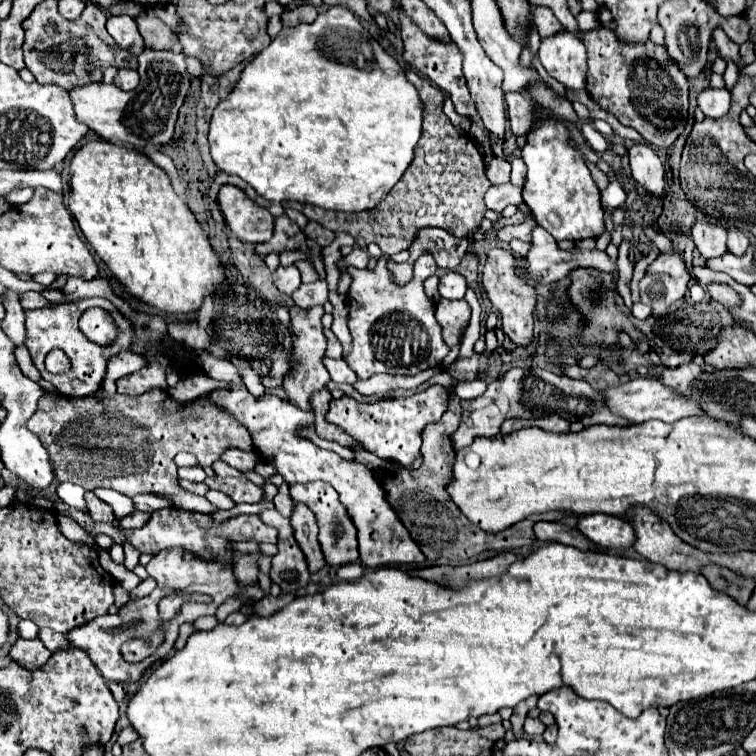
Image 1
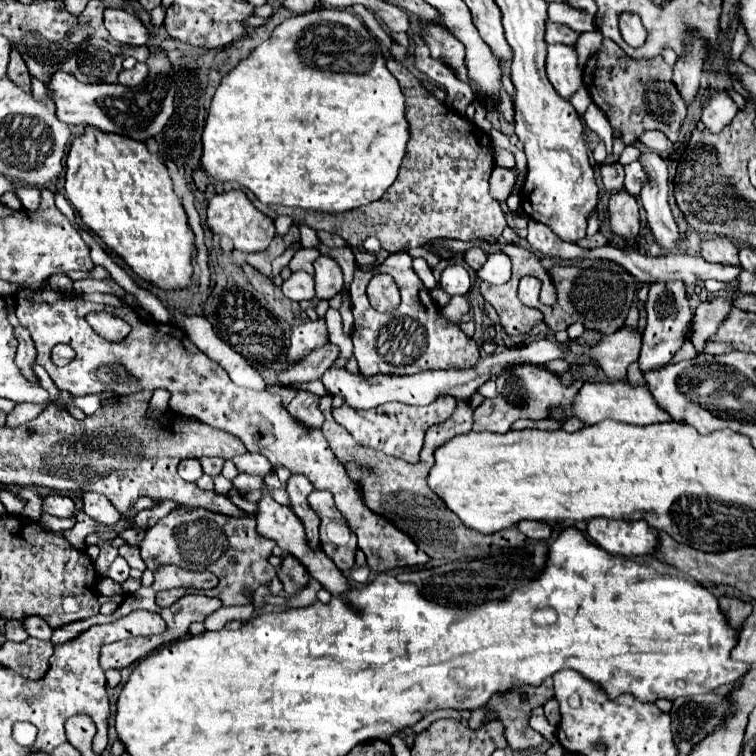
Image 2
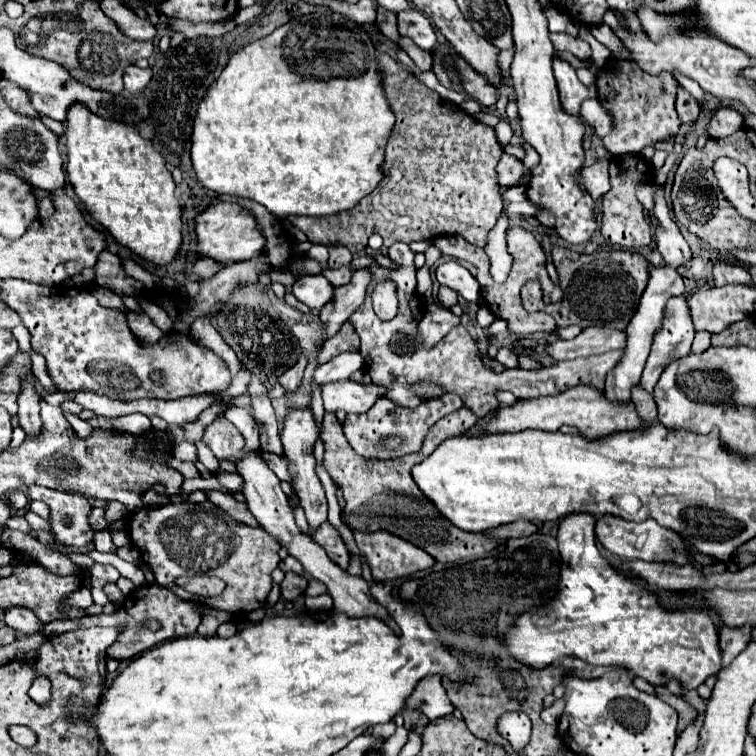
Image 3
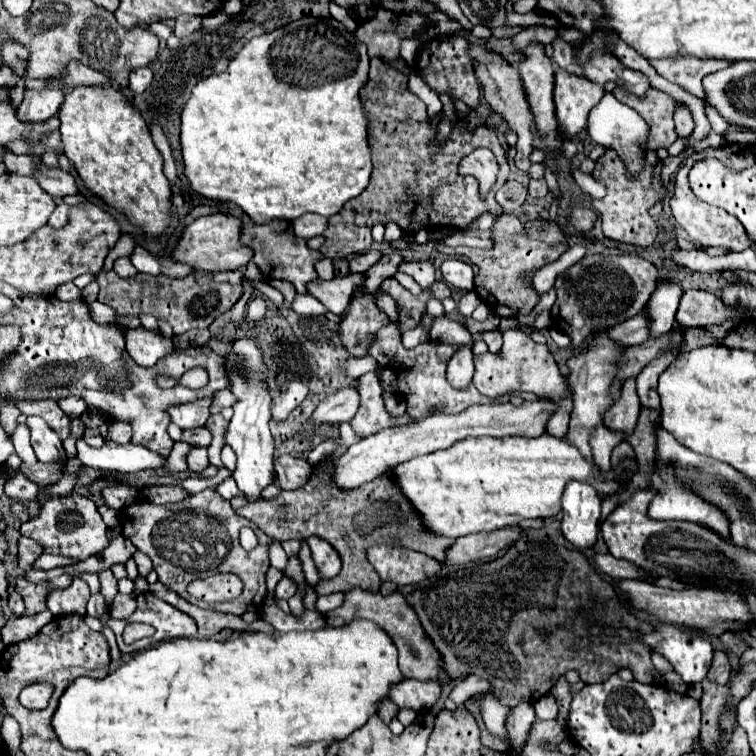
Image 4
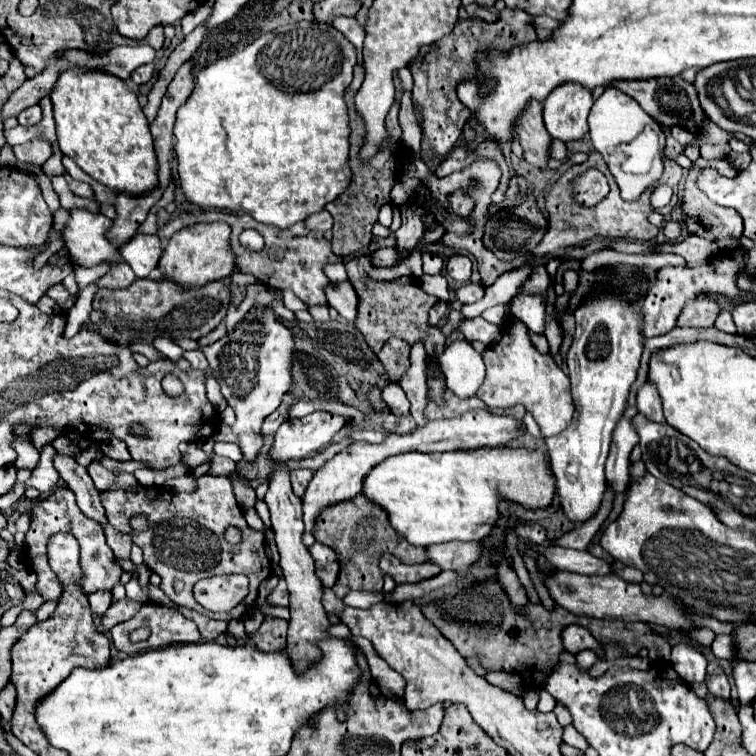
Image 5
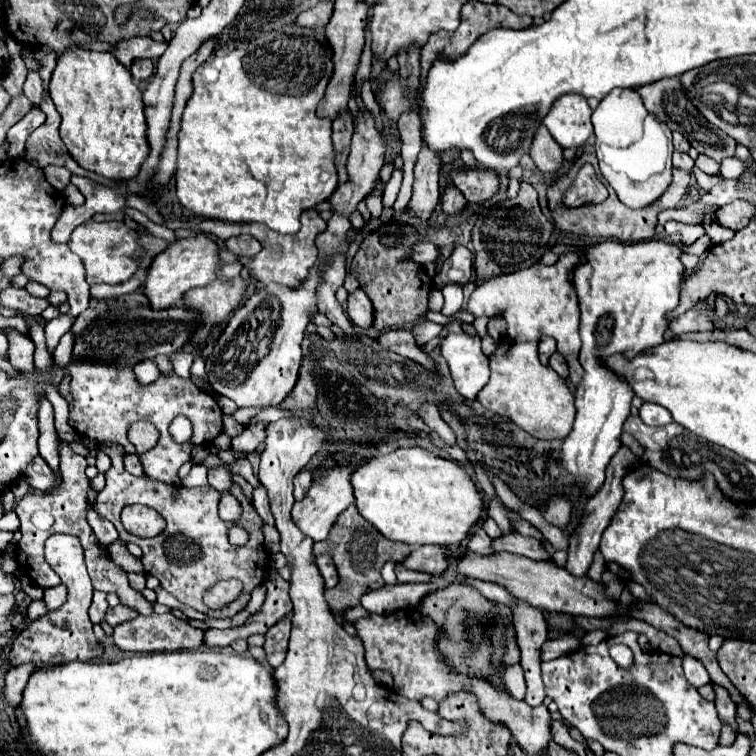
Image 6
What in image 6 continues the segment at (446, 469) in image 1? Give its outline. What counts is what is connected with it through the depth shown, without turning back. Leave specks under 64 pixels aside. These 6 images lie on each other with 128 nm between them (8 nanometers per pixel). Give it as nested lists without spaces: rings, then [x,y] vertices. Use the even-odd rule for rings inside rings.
[[[352,504],[352,508],[344,510],[340,514],[340,518],[336,520],[328,540],[322,540],[313,545],[314,559],[321,554],[330,554],[338,568],[338,576],[340,576],[338,584],[332,590],[324,592],[324,596],[328,596],[328,606],[330,606],[330,612],[336,618],[336,622],[346,624],[346,620],[344,620],[346,608],[360,606],[360,598],[366,592],[384,586],[380,570],[386,560],[402,562],[402,558],[408,556],[410,550],[412,548],[406,544],[396,544],[392,540],[384,540],[384,536],[380,536],[380,532],[376,532],[376,528],[372,528],[368,522],[362,520],[362,516],[356,512],[354,504]]]

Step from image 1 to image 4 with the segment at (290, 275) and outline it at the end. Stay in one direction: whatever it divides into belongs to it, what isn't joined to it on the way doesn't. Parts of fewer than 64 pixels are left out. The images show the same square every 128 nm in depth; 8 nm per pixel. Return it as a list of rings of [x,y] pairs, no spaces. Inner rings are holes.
[[[354,274],[346,278],[334,278],[328,282],[318,278],[312,284],[308,284],[308,292],[314,298],[318,298],[330,312],[344,316],[354,294]]]

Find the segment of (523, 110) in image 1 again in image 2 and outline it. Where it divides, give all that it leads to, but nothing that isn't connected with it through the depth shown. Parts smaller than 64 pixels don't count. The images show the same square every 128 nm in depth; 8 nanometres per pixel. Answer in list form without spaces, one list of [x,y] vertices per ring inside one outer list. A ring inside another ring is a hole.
[[[500,90],[500,98],[498,98],[498,104],[496,104],[496,110],[498,112],[502,112],[504,114],[504,118],[506,120],[514,120],[514,108],[512,108],[512,98],[504,92],[504,90]]]

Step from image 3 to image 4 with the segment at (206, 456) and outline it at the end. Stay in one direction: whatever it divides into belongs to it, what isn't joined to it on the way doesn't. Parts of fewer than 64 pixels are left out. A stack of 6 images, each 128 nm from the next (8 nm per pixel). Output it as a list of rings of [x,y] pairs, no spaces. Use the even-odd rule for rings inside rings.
[[[202,426],[202,428],[192,428],[192,430],[184,430],[182,436],[184,442],[192,444],[192,446],[208,446],[212,440],[212,434]]]

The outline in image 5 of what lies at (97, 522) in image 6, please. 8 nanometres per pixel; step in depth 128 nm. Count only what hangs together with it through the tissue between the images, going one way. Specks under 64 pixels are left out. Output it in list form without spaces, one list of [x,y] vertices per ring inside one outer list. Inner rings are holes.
[[[58,454],[54,458],[54,466],[60,474],[60,478],[72,488],[72,492],[76,494],[76,500],[78,500],[78,506],[80,510],[96,520],[98,524],[106,526],[108,524],[108,518],[106,518],[106,512],[104,512],[104,506],[100,504],[100,496],[98,496],[98,490],[92,482],[92,478],[88,476],[86,468],[82,468],[74,458],[70,456],[62,456]]]

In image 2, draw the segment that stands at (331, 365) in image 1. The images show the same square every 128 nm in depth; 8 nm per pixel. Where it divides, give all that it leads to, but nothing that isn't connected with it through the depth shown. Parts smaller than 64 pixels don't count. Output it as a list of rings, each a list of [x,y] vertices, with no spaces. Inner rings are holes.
[[[586,330],[580,338],[576,340],[568,340],[568,344],[560,344],[560,342],[552,342],[548,338],[542,338],[542,340],[534,340],[522,348],[516,348],[516,350],[510,350],[510,348],[500,348],[498,354],[492,354],[492,356],[484,356],[480,360],[480,368],[470,368],[470,370],[436,370],[436,372],[420,372],[420,374],[414,374],[414,376],[388,376],[388,374],[376,374],[376,376],[354,376],[350,374],[348,370],[344,368],[330,368],[324,372],[324,376],[320,378],[328,390],[328,394],[334,398],[334,396],[340,396],[348,406],[352,408],[358,408],[358,410],[364,410],[364,408],[376,408],[380,404],[386,404],[386,402],[404,402],[404,404],[416,404],[416,406],[426,406],[426,404],[432,404],[436,402],[440,396],[454,396],[454,398],[462,398],[462,400],[468,400],[468,396],[472,396],[472,392],[476,392],[488,378],[492,376],[498,376],[504,368],[508,366],[514,366],[514,364],[520,364],[520,362],[528,362],[528,364],[534,364],[534,366],[542,366],[544,362],[548,360],[556,360],[556,358],[566,358],[568,350],[578,344],[582,348],[594,348],[596,344],[600,344],[604,340],[604,334],[598,332],[598,330]]]

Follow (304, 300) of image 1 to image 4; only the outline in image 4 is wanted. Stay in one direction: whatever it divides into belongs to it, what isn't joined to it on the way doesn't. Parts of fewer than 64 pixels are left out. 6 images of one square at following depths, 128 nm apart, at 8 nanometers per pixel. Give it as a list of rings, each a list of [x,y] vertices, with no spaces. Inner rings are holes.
[[[366,250],[364,254],[356,256],[354,260],[350,260],[350,272],[366,272],[368,268],[372,268],[378,260],[382,258],[380,250]]]

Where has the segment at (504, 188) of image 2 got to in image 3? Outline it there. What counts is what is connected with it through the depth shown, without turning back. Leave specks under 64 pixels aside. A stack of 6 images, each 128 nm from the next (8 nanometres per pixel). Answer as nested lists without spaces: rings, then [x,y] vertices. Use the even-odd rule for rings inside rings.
[[[502,154],[502,160],[500,160],[498,168],[496,168],[500,186],[502,188],[514,186],[522,178],[522,170],[524,170],[524,162],[522,160],[518,160],[512,154]]]

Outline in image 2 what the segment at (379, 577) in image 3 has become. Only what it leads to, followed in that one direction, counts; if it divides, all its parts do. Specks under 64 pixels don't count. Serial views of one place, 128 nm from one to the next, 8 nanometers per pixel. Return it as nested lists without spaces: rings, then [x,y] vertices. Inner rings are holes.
[[[28,294],[28,300],[18,300],[16,316],[20,324],[30,330],[30,336],[38,350],[36,358],[45,358],[44,369],[59,390],[63,385],[64,388],[60,391],[67,391],[73,396],[102,392],[128,396],[140,390],[168,390],[169,408],[174,412],[194,416],[204,424],[238,436],[246,444],[248,452],[260,452],[268,456],[272,466],[284,464],[294,474],[306,474],[318,490],[332,492],[336,508],[344,516],[350,530],[356,534],[358,548],[366,554],[372,572],[382,574],[394,568],[414,568],[430,562],[430,558],[406,534],[402,534],[382,516],[376,516],[362,506],[356,486],[350,482],[344,466],[328,448],[328,442],[324,440],[320,430],[308,430],[302,424],[296,424],[282,406],[280,396],[238,388],[236,384],[232,384],[228,372],[218,362],[200,352],[182,332],[182,328],[174,324],[146,322],[130,310],[110,308],[72,294],[64,296],[64,300],[54,300],[54,304],[36,302],[34,294]],[[102,310],[116,312],[116,316],[132,326],[130,334],[124,340],[108,342],[92,330],[86,316],[90,312]],[[60,342],[66,342],[78,354],[65,367],[56,366],[50,357],[50,350]]]

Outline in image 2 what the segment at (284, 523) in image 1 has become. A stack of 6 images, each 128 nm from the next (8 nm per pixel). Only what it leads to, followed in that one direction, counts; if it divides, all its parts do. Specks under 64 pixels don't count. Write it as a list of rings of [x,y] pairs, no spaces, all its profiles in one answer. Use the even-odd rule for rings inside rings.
[[[232,488],[232,490],[230,490],[230,500],[232,500],[240,510],[244,510],[246,514],[254,514],[254,512],[256,512],[256,504],[254,504],[254,502],[246,502],[244,498],[240,498],[236,488]],[[284,556],[282,566],[278,570],[278,578],[284,584],[286,596],[294,596],[298,590],[302,590],[308,584],[310,574],[306,572],[306,568],[296,558]]]

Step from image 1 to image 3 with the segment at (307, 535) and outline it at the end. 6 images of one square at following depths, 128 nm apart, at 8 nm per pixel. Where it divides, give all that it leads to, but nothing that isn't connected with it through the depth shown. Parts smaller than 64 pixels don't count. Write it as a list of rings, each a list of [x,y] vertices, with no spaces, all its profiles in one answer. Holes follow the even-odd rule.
[[[294,410],[286,416],[286,422],[284,422],[284,432],[282,432],[282,444],[284,444],[284,454],[288,456],[290,460],[290,472],[292,472],[292,478],[294,478],[294,490],[298,494],[298,500],[300,500],[300,506],[304,508],[306,512],[306,518],[308,518],[308,524],[310,528],[318,528],[322,522],[326,522],[326,516],[328,516],[328,502],[326,502],[326,496],[324,496],[324,488],[314,472],[314,466],[316,466],[316,460],[314,460],[314,454],[312,454],[312,448],[314,448],[314,442],[318,438],[318,428],[314,424],[314,418],[312,418],[312,412],[310,410]]]

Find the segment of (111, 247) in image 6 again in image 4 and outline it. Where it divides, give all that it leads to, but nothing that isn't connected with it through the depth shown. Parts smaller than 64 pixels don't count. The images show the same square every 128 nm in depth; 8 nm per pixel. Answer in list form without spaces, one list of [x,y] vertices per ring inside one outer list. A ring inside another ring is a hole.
[[[58,202],[58,206],[56,206],[56,210],[52,212],[48,224],[50,224],[52,228],[64,228],[64,226],[68,224],[68,220],[70,220],[68,214],[70,214],[70,206],[68,206],[66,202]]]

